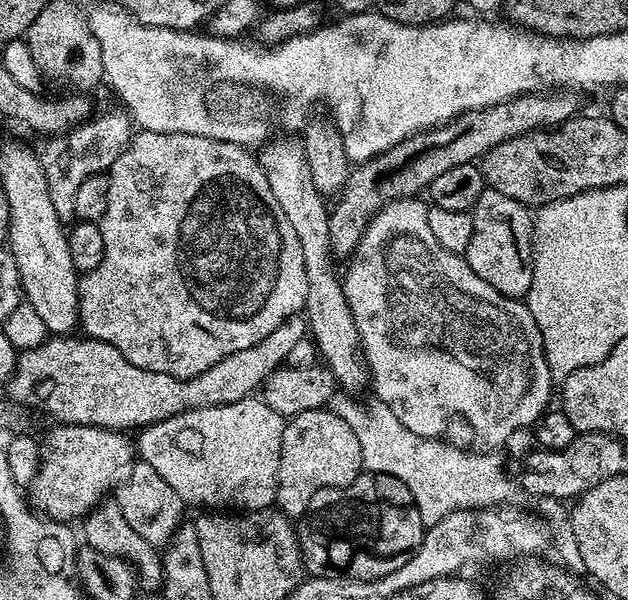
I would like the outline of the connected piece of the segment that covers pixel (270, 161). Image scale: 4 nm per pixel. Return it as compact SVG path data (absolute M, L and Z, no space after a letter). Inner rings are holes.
M298 141L273 146L266 148L271 150L261 151L260 161L264 176L268 176L268 188L272 188L276 204L280 204L284 216L288 216L288 224L292 224L296 240L300 240L300 252L304 252L308 284L304 317L308 323L309 337L313 338L325 369L334 373L343 391L358 392L354 390L362 390L365 386L367 389L371 381L370 368L360 353L362 341L356 320L352 320L352 308L348 308L348 300L342 291L339 273L334 273L336 264L329 246L330 210L327 204L322 203L325 202L324 195L318 191L316 184L312 184L312 168L308 168L305 145Z

